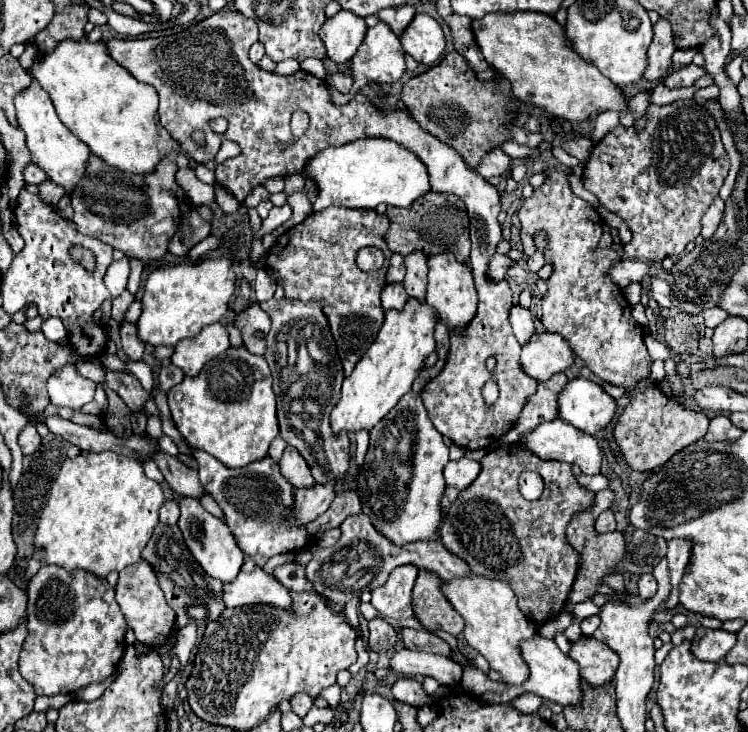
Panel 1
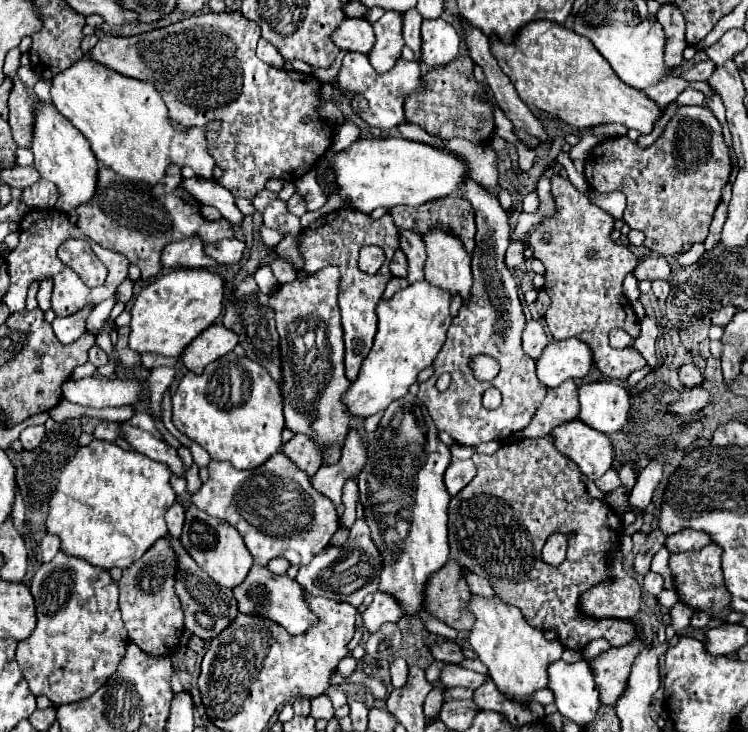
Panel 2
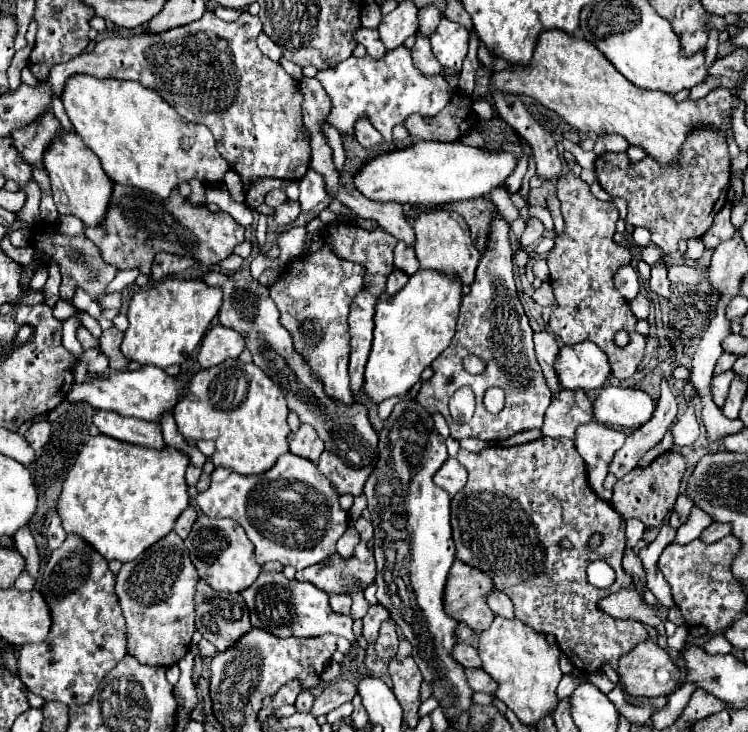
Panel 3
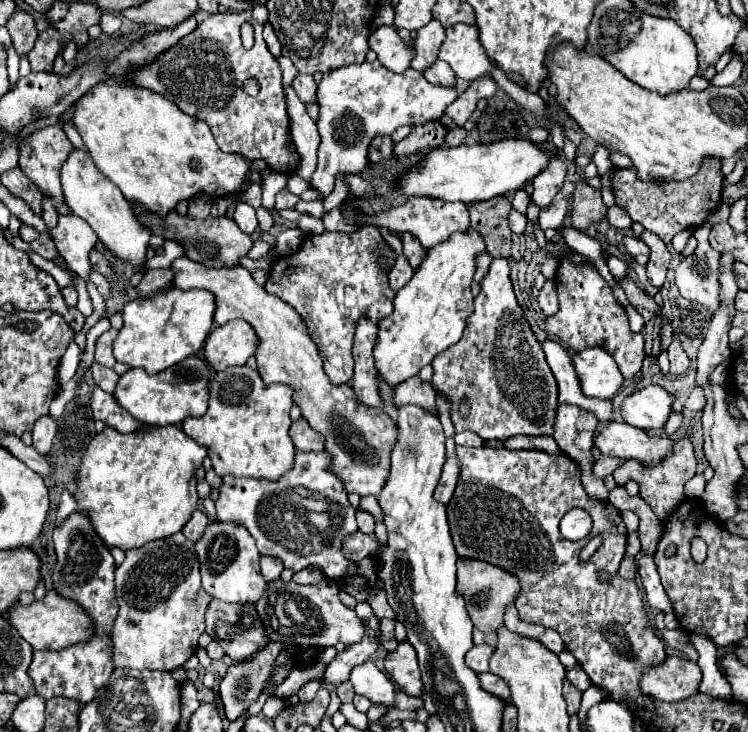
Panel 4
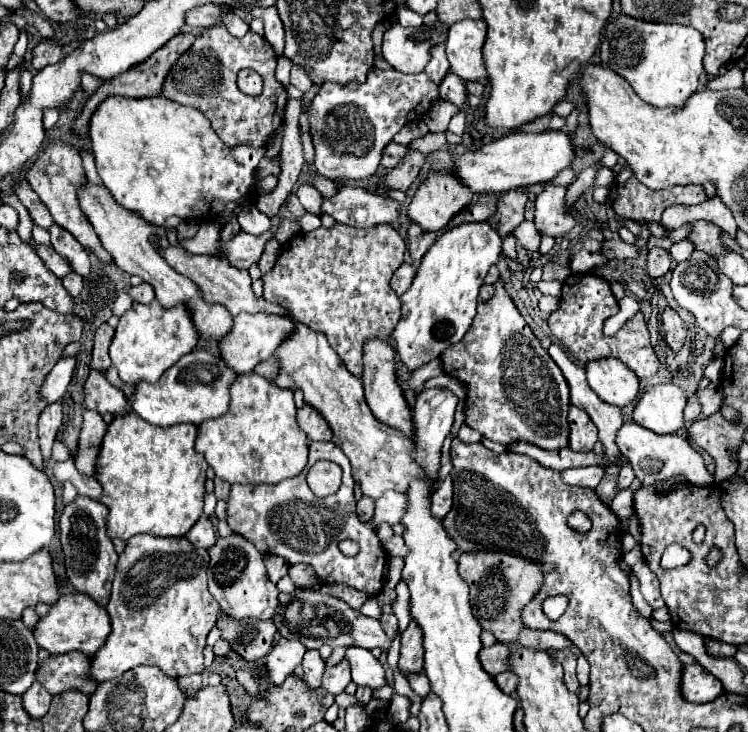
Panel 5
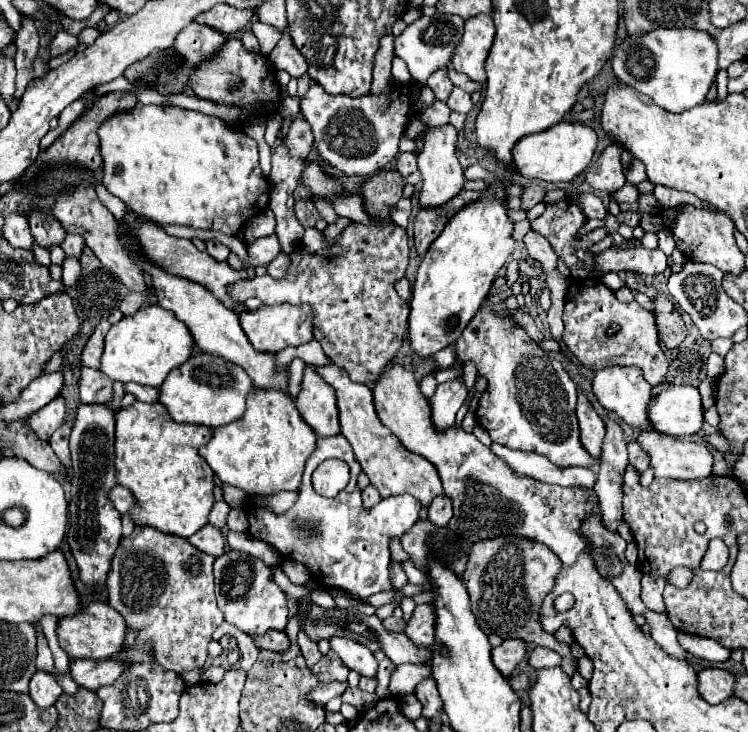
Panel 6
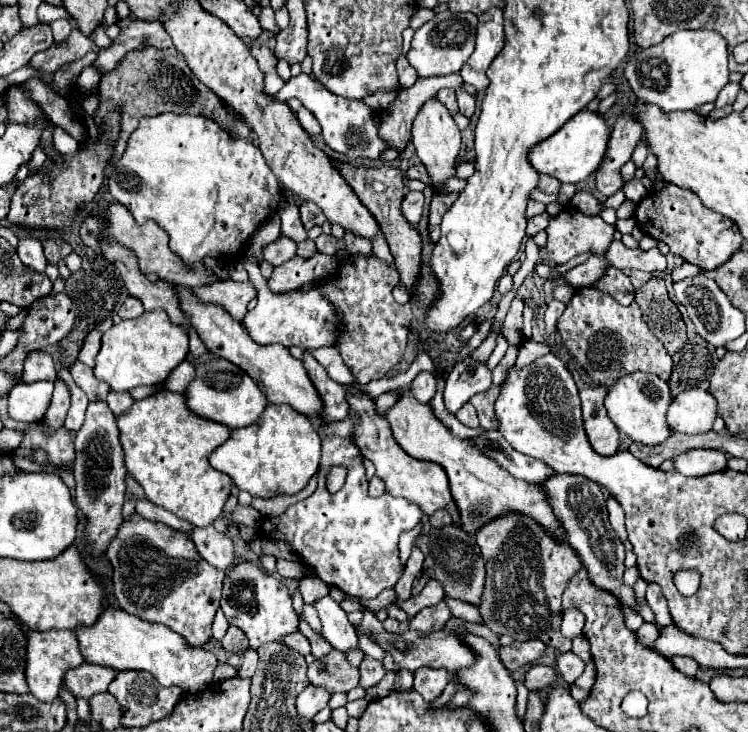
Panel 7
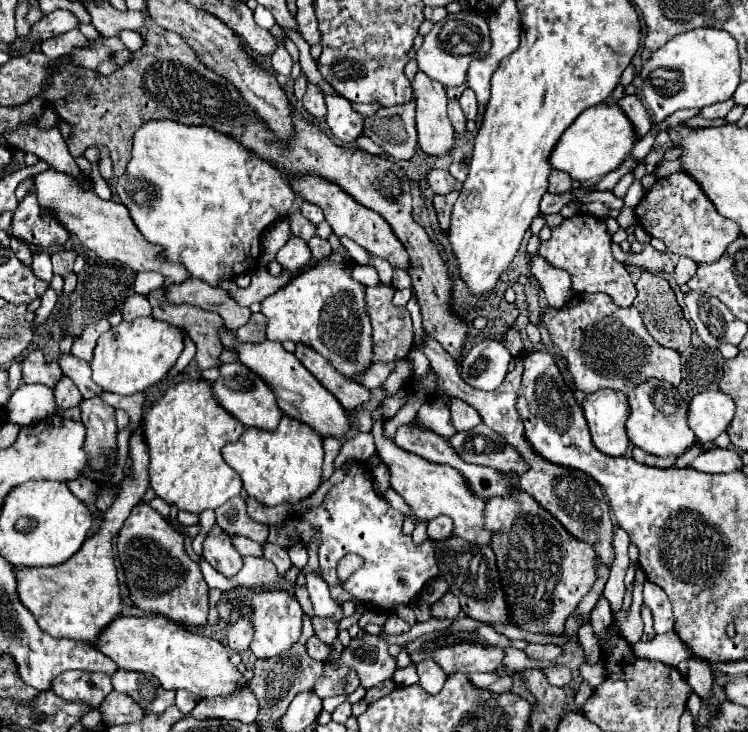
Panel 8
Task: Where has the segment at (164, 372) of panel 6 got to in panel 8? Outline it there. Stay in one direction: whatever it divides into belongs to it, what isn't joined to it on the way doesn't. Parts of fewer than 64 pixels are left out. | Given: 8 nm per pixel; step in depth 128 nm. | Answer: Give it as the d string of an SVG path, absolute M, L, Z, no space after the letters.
M152 316L136 318L132 322L120 322L98 338L94 358L90 362L94 372L92 378L104 392L120 396L144 392L146 388L158 384L170 372L182 350L182 334L172 324L166 324Z

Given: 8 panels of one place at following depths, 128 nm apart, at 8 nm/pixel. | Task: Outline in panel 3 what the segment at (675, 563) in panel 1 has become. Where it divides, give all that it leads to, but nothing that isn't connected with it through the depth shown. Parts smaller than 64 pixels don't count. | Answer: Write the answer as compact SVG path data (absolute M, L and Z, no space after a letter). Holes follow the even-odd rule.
M682 492L682 494L678 496L678 502L676 502L676 508L674 508L674 510L678 510L678 512L682 514L682 518L680 518L680 520L682 520L682 522L686 522L692 507L692 500ZM712 522L704 532L702 532L702 540L706 542L706 544L710 544L710 542L718 542L720 538L724 538L724 536L730 536L732 534L732 526L730 524L722 524L722 522Z

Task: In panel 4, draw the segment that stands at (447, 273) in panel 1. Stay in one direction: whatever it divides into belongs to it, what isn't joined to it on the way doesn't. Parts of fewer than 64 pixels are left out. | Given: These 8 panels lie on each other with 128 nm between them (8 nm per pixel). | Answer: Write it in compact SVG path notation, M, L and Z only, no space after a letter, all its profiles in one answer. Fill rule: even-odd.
M412 196L408 198L406 204L398 206L398 208L392 208L388 212L382 212L382 214L369 215L360 214L366 224L374 226L386 226L394 232L410 232L414 234L420 244L424 248L432 248L436 246L438 242L444 242L448 240L448 236L452 232L458 232L458 230L468 230L470 226L470 214L468 214L468 204L466 202L444 202L444 200L438 200L438 198L430 198L430 196ZM482 254L480 256L480 260L478 260L478 272L474 275L474 281L480 283L480 280L488 274L488 268L490 268L490 264L492 264L492 256L490 254Z

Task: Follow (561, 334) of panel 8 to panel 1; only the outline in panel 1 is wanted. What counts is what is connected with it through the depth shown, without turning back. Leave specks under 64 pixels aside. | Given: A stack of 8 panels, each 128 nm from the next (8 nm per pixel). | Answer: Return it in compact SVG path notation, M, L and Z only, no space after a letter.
M552 172L546 182L534 190L534 196L522 202L522 208L518 210L518 218L520 218L520 232L522 232L522 246L526 254L534 254L534 242L532 236L538 230L546 230L548 232L548 250L544 252L546 264L550 264L554 268L552 276L546 280L546 294L542 298L542 318L544 318L544 328L546 332L556 332L562 334L572 350L586 362L586 366L602 380L614 384L614 386L626 386L628 392L632 392L634 384L642 378L650 376L650 358L642 340L642 326L632 318L630 310L632 306L628 304L624 292L612 282L610 278L610 268L614 264L618 264L622 260L622 256L612 250L600 250L598 248L598 240L602 236L602 218L600 214L582 198L578 198L568 184L568 176L566 172Z

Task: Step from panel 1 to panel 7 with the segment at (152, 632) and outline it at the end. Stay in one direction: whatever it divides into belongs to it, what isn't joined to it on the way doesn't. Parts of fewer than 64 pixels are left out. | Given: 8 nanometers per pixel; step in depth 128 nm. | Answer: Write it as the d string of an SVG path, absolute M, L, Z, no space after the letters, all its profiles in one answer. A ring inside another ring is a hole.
M134 512L130 516L130 520L122 522L118 536L110 542L106 554L114 566L114 578L112 578L114 594L116 594L116 600L122 610L134 612L142 620L170 626L174 632L182 634L186 638L186 642L192 646L204 646L204 642L210 640L210 636L212 636L210 624L212 624L212 618L214 618L214 614L220 606L220 598L222 598L224 572L218 572L204 558L200 558L194 548L194 542L186 534L176 532L162 522L146 520L144 516ZM82 664L82 668L74 668L64 674L64 684L74 698L90 700L94 694L106 692L116 672L112 668L102 668L96 664Z

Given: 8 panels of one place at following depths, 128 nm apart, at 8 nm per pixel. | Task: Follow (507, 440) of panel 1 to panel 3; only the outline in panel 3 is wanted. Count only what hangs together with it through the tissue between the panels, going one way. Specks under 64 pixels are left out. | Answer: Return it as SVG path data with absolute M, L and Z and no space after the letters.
M562 390L558 396L552 398L550 408L546 410L542 434L548 438L570 438L574 442L576 430L582 424L594 420L592 402L584 392Z

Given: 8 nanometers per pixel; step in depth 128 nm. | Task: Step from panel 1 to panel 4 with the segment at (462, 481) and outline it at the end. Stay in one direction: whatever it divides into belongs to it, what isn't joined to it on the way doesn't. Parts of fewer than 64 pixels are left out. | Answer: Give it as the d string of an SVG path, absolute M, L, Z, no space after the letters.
M454 436L446 438L446 464L444 464L444 470L442 470L442 478L436 486L436 492L434 492L434 498L436 502L440 504L448 504L450 498L452 498L452 492L456 488L456 482L458 482L458 472L460 472L460 464L458 464L458 458L454 456Z

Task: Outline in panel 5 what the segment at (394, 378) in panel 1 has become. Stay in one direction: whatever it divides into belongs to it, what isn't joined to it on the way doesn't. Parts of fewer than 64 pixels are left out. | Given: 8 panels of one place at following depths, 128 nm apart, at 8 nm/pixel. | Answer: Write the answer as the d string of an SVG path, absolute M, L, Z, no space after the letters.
M464 222L452 230L446 230L424 254L416 278L408 292L400 296L402 300L402 318L398 322L398 328L394 332L396 352L400 360L410 368L416 370L418 366L438 358L444 348L456 344L462 340L466 330L470 328L474 316L476 316L476 298L480 292L480 286L484 284L484 278L488 270L500 262L502 256L502 240L498 230L490 222Z

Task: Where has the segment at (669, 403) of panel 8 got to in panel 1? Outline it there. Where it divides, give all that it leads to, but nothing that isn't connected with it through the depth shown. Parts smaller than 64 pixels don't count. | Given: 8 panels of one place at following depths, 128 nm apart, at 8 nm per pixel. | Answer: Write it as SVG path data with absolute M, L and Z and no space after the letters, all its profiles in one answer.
M534 334L530 344L522 346L522 368L538 382L550 380L554 374L574 366L570 344L558 334Z

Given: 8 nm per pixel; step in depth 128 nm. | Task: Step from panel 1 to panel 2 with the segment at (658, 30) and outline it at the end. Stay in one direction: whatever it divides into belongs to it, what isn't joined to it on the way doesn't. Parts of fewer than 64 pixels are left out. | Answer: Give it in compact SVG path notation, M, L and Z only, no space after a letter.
M662 4L656 18L666 32L666 64L670 64L670 68L680 66L684 62L684 50L688 48L684 14L674 4Z

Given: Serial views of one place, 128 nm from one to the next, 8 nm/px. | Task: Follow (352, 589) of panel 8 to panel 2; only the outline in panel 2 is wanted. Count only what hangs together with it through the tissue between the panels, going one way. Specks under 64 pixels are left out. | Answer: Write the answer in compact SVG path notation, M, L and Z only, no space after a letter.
M284 452L274 454L266 464L262 464L262 468L242 470L242 472L236 470L230 462L212 460L208 466L208 472L210 472L210 478L206 486L202 484L200 490L194 492L192 504L202 508L206 514L234 526L244 538L246 548L250 550L254 558L254 564L258 566L266 566L276 556L284 556L292 566L306 566L316 554L320 554L322 550L330 546L332 536L340 528L340 518L336 514L334 502L326 498L324 494L320 494L312 486L310 476L304 470L296 468L296 464L292 464Z

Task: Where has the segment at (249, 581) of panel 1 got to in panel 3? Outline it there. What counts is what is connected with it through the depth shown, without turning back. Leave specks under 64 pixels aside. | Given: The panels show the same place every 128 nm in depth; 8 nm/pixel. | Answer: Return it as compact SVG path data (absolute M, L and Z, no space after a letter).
M262 572L258 580L250 588L246 588L246 592L242 592L242 596L248 604L250 620L254 628L262 628L278 638L288 638L288 636L312 638L312 636L336 634L348 638L350 642L354 640L352 618L334 612L330 606L330 594L316 588L310 582L288 580L282 572Z

